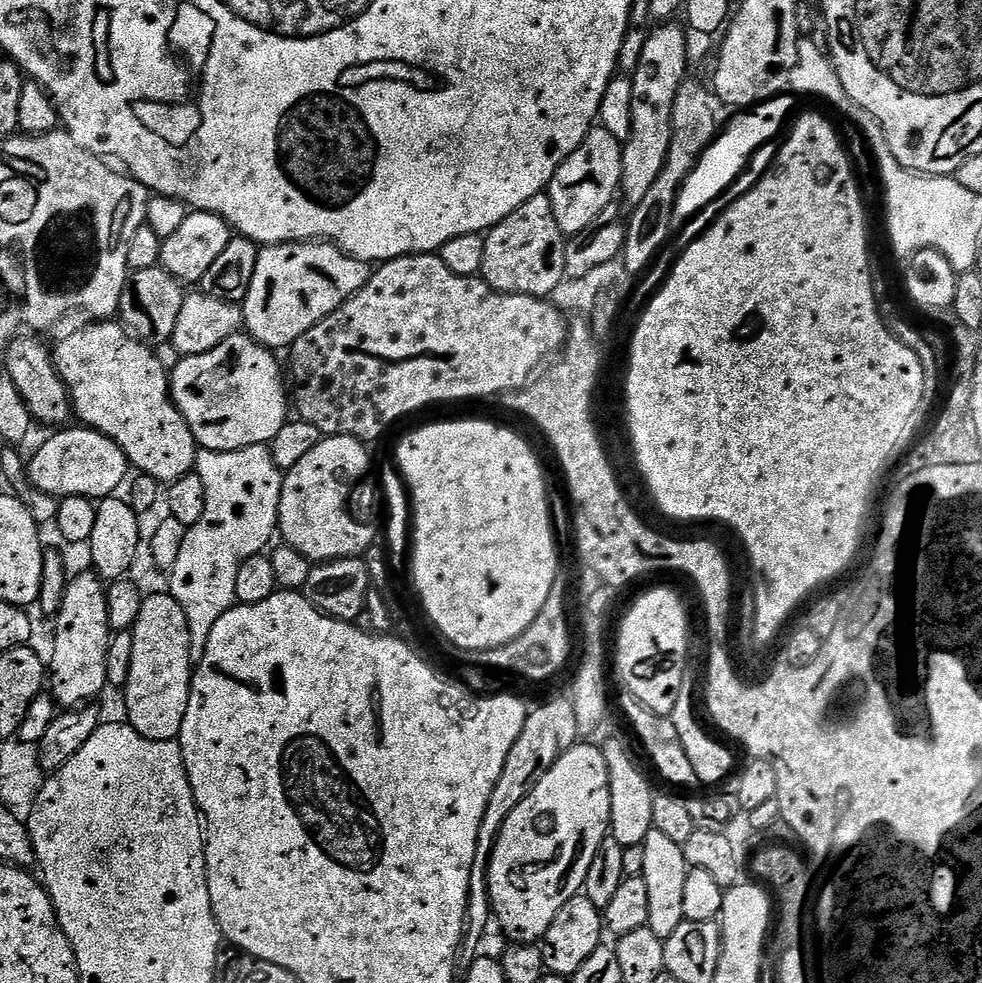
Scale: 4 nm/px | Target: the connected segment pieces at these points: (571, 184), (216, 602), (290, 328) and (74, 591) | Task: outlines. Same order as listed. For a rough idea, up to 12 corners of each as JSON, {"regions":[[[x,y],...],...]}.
{"regions":[[[593,126],[546,195],[565,237],[617,199],[621,141]],[[266,444],[197,451],[205,512],[170,595],[198,662],[273,543],[284,472]],[[331,242],[260,248],[243,327],[273,350],[370,268]],[[71,577],[50,656],[61,709],[103,688],[113,629],[105,581]]]}

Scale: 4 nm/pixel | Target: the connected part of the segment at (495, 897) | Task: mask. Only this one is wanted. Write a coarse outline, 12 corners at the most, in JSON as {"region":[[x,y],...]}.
{"region":[[577,742],[506,818],[495,923],[543,941],[610,834],[603,747]]}

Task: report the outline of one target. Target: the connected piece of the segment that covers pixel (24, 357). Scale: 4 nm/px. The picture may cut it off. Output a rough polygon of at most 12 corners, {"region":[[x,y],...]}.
{"region":[[35,335],[9,340],[3,371],[33,421],[67,425],[72,399]]}

